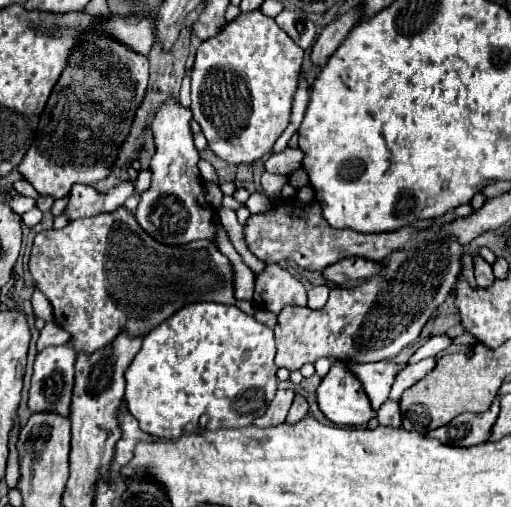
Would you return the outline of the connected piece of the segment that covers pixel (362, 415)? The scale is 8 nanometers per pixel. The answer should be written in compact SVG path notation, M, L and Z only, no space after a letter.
M335 361L317 387L317 401L323 415L335 425L367 425L375 415L361 381L349 369L349 361Z

